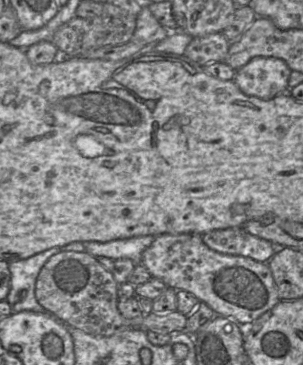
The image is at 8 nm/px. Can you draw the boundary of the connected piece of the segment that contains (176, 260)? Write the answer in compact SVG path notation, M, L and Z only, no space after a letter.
M160 234L154 237L151 245L142 254L141 262L150 274L174 290L185 290L200 302L206 303L216 315L232 319L237 324L252 324L262 314L271 310L279 301L278 290L267 263L250 257L227 255L210 249L200 234Z

